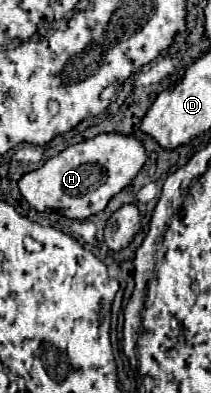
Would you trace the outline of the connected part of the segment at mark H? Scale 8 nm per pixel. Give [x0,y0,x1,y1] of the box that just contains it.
[17,134,145,220]

